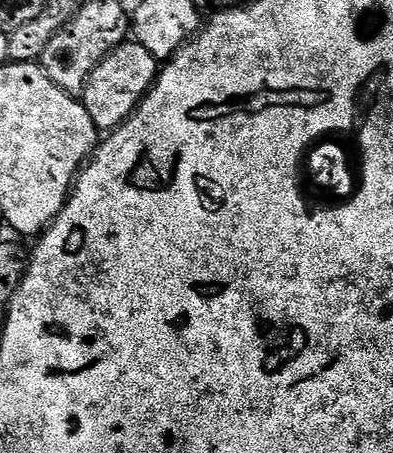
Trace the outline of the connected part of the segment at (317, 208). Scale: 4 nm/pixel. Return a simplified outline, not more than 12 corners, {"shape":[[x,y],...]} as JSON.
{"shape":[[357,126],[313,134],[297,154],[297,198],[337,214],[365,190]]}

